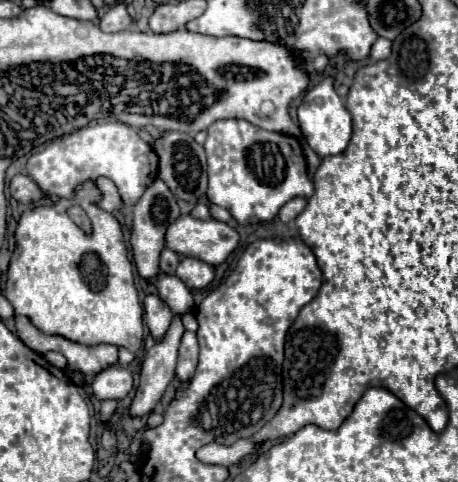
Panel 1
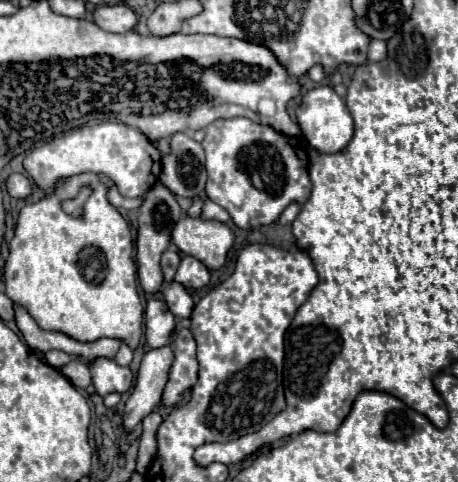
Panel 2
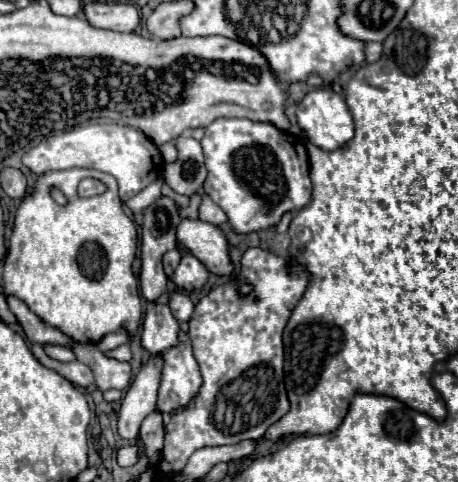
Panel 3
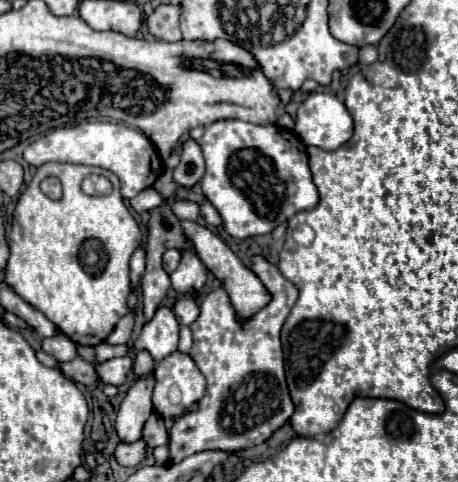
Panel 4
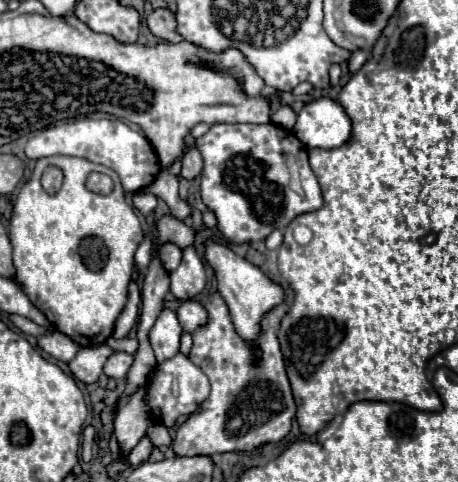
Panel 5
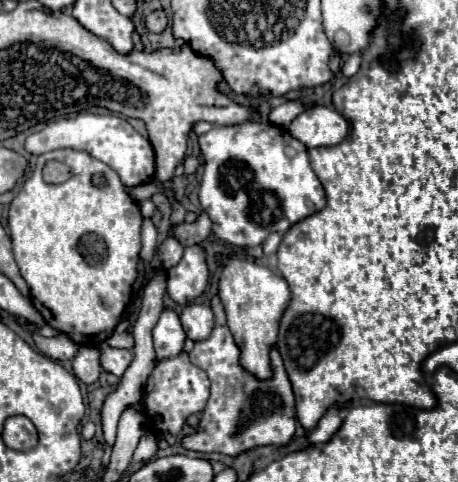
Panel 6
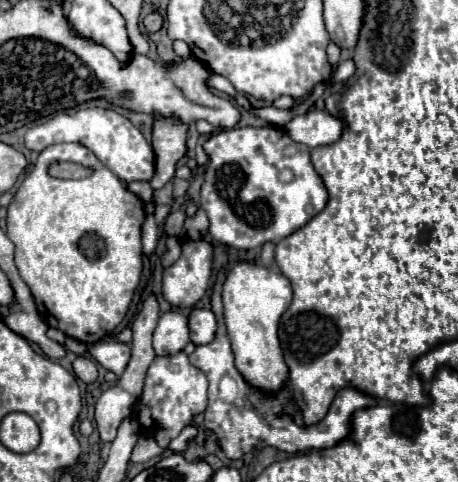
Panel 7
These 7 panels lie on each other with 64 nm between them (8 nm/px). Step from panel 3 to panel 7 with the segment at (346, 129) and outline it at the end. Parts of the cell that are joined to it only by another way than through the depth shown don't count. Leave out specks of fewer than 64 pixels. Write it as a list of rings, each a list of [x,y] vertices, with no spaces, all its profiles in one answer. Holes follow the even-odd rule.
[[[310,110],[290,120],[284,128],[292,140],[306,144],[308,148],[334,144],[344,130],[344,122],[332,116],[328,110]]]

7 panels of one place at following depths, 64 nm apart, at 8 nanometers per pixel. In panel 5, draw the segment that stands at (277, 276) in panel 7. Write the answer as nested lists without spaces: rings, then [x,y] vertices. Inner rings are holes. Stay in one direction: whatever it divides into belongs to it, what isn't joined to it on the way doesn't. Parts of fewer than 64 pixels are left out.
[[[212,238],[204,240],[204,258],[212,266],[214,274],[218,276],[218,282],[220,282],[218,292],[222,294],[224,302],[230,308],[230,316],[232,316],[236,332],[244,340],[254,340],[260,330],[258,322],[260,322],[262,314],[272,310],[276,304],[280,304],[284,300],[284,290],[278,284],[274,284],[258,266],[236,256],[228,246],[224,246]]]

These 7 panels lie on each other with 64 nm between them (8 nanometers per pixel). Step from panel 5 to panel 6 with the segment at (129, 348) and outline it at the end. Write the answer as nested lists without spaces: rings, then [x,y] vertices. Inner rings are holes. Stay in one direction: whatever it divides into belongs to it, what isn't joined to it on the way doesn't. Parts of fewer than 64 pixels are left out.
[[[127,331],[122,334],[114,332],[114,334],[112,334],[108,340],[106,340],[106,344],[108,344],[110,348],[129,349],[134,346],[134,340],[131,334],[127,334]]]

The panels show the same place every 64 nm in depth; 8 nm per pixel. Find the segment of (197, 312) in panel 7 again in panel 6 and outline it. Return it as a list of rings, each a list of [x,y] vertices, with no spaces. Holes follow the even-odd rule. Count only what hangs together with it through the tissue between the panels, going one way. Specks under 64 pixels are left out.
[[[188,304],[182,314],[180,322],[184,324],[184,332],[188,334],[190,340],[204,340],[208,338],[212,326],[214,326],[214,314],[210,306],[204,304]]]

